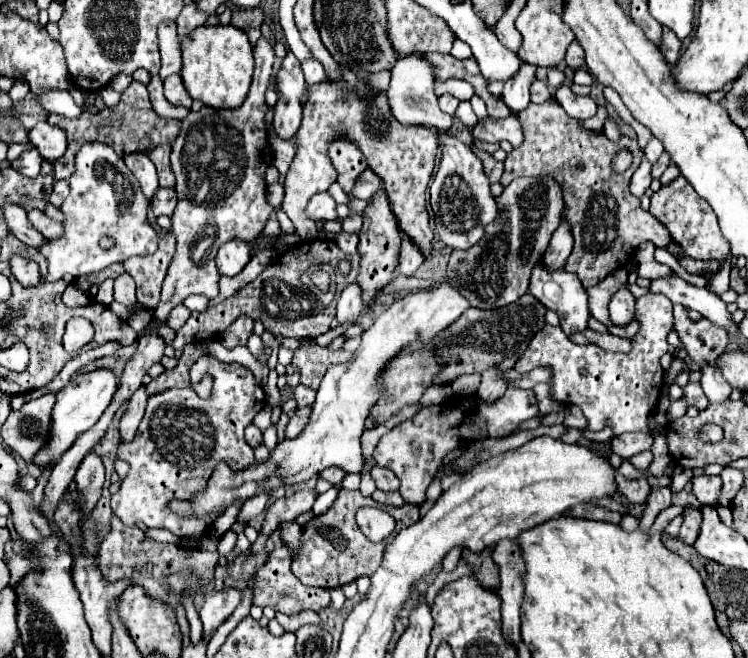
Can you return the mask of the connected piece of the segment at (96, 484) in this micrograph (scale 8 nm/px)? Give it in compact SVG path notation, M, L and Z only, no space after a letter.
M89 452L81 466L77 468L75 474L75 482L77 482L77 490L81 496L81 504L83 504L83 512L91 512L101 496L101 486L105 482L105 466L99 454Z

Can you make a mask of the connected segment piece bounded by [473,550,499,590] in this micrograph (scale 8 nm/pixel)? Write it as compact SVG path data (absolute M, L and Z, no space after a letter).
M491 550L481 552L483 556L483 564L481 564L481 572L473 574L477 578L477 582L485 588L485 590L497 590L499 588L499 570L495 566L495 562L491 560Z

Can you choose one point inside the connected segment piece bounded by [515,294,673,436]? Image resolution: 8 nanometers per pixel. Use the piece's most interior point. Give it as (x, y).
(623, 388)

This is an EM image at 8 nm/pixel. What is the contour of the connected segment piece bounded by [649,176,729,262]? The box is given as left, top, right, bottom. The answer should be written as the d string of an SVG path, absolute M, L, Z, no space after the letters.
M679 176L671 184L663 186L659 192L655 192L651 196L649 212L653 212L653 216L661 224L667 226L673 242L679 244L689 258L723 262L729 256L729 242L723 238L723 234L719 230L717 216L713 214L713 208L693 190L693 186L683 176Z

